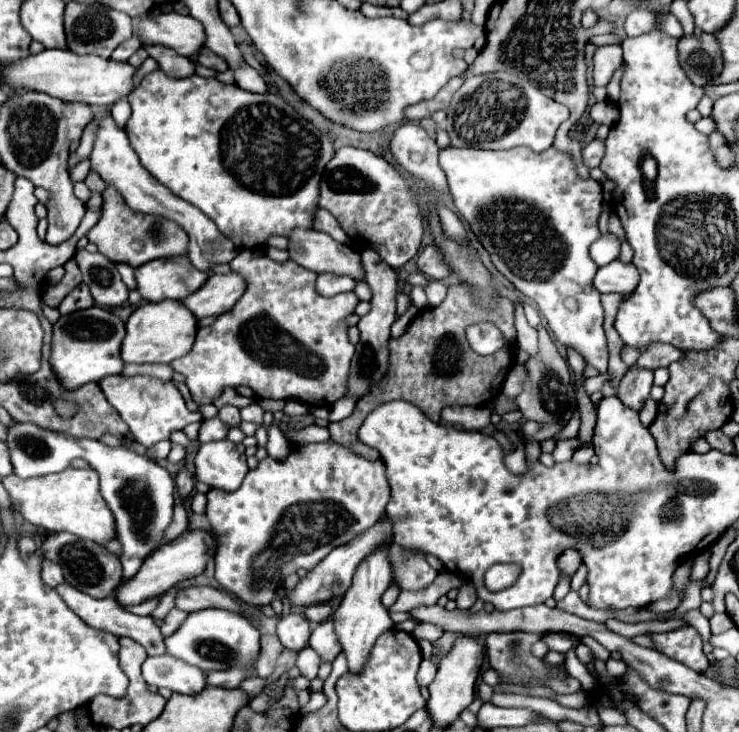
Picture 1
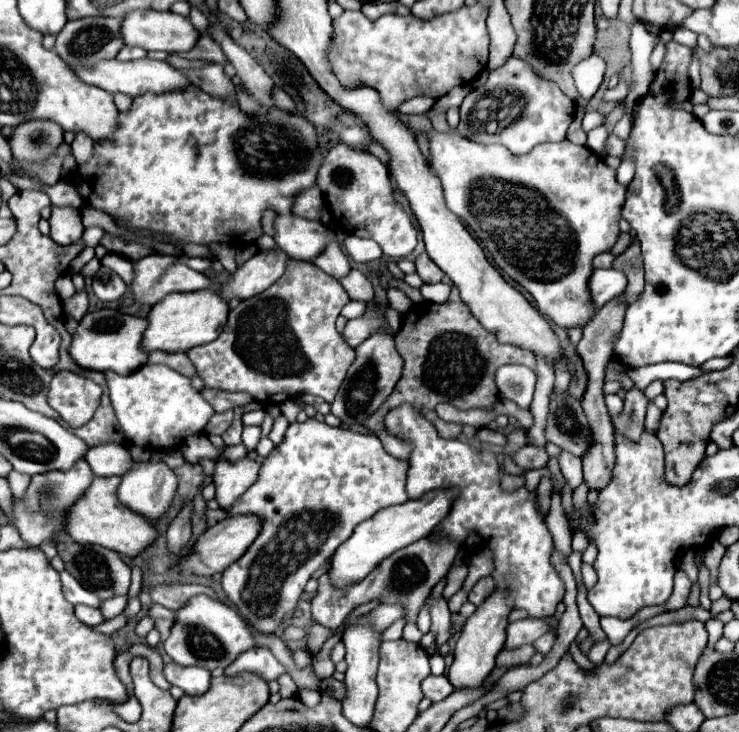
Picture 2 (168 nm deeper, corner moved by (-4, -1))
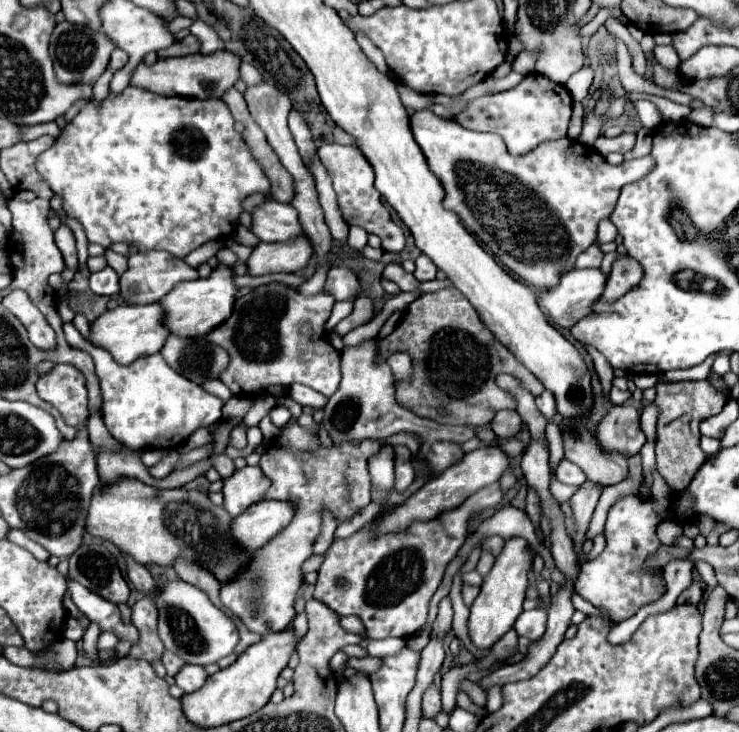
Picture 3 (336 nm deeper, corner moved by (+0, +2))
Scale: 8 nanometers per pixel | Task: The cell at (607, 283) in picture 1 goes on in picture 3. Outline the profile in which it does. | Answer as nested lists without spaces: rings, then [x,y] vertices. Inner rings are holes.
[[[574,269],[560,277],[556,289],[538,293],[540,305],[556,325],[570,329],[592,311],[594,301],[604,293],[606,279],[608,275],[600,269]]]

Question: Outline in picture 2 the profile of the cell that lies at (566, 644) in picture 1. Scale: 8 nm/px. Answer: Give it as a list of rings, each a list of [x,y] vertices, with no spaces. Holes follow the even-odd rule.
[[[546,632],[546,634],[544,634],[542,638],[538,638],[536,644],[532,644],[532,646],[536,648],[536,652],[540,652],[540,654],[548,654],[550,648],[554,646],[554,640],[556,640],[556,636],[552,636],[550,632]]]

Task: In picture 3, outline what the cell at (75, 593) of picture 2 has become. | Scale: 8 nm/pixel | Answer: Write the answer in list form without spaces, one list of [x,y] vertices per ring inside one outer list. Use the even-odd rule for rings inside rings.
[[[68,579],[68,593],[74,601],[74,605],[90,619],[90,621],[96,621],[102,631],[116,631],[118,639],[128,639],[132,643],[138,641],[138,631],[134,625],[124,625],[120,621],[120,611],[114,603],[102,599],[100,595],[92,593],[90,589],[84,589],[80,583]]]

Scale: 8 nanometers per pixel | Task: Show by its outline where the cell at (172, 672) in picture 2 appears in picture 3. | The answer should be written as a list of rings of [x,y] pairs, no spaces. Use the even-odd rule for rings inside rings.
[[[184,665],[178,673],[176,673],[176,685],[180,689],[184,689],[184,693],[192,693],[196,689],[200,689],[206,681],[208,673],[204,671],[204,667],[200,665]]]

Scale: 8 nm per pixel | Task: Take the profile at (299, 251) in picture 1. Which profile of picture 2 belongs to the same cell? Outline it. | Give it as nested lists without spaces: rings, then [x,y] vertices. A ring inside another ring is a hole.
[[[276,216],[274,240],[280,250],[296,260],[314,260],[324,252],[328,240],[336,240],[334,232],[318,220],[300,216]]]

